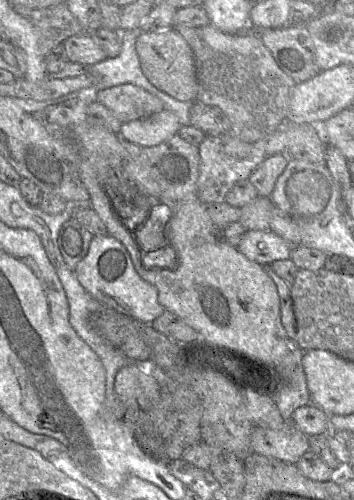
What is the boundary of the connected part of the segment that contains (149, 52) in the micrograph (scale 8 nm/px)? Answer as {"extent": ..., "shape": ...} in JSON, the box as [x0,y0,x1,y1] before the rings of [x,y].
{"extent":[135,28,198,102],"shape":[[[175,28],[142,32],[136,39],[135,48],[142,72],[154,87],[178,101],[188,102],[196,99],[198,84],[195,58],[189,44]]]}

